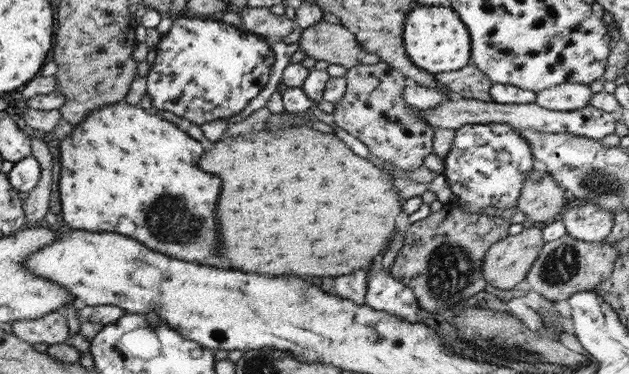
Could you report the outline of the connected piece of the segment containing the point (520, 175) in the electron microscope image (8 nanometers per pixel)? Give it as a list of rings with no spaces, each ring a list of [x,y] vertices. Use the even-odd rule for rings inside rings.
[[[497,122],[469,123],[458,127],[442,160],[442,175],[455,196],[455,207],[479,214],[485,207],[515,208],[522,183],[529,177],[534,162],[526,139],[510,125]]]

